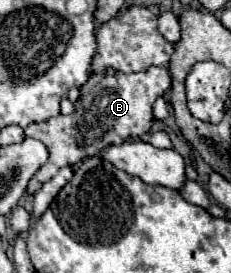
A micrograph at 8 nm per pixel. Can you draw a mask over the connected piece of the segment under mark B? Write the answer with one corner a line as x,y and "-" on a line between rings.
164,66
148,68
136,74
118,74
108,70
104,74
92,74
92,78
80,88
80,100
74,114
56,116
40,124
30,124
24,132
26,136
40,138
50,148
48,162
32,176
28,182
28,194
36,194
44,182
48,182
60,168
74,166
86,156
96,156
102,148
110,144
122,144
128,138
142,136
150,132
154,124
152,104
158,96
166,94
170,88
170,74

